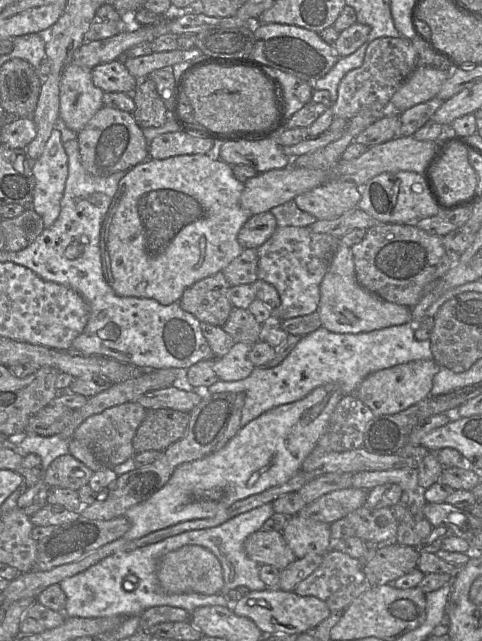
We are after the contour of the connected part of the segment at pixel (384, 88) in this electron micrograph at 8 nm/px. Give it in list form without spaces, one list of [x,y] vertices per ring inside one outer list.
[[[382,37],[367,40],[363,64],[349,71],[340,81],[337,99],[331,103],[333,116],[349,120],[363,107],[388,105],[391,97],[415,69],[415,49],[408,38]]]

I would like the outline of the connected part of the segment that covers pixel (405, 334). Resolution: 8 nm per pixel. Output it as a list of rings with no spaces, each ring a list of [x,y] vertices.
[[[410,323],[361,334],[338,334],[320,327],[302,337],[277,366],[255,367],[245,379],[218,380],[206,390],[211,394],[244,395],[241,427],[275,407],[301,400],[319,386],[336,386],[342,396],[356,397],[359,385],[374,372],[412,361],[433,359],[430,341],[416,340],[414,331],[415,326]]]

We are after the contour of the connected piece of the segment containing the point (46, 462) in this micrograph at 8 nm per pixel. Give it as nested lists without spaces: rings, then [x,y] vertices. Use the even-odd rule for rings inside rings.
[[[22,432],[17,434],[21,436],[20,443],[20,455],[22,457],[26,456],[29,453],[34,453],[41,458],[41,471],[44,472],[53,460],[59,456],[69,453],[68,439],[64,438],[62,434],[56,434],[53,436],[40,436],[36,434],[30,434]]]

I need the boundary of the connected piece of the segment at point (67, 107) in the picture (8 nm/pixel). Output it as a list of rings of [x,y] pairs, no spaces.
[[[73,62],[63,70],[59,89],[59,116],[78,133],[104,106],[104,92],[93,84],[91,70]]]

